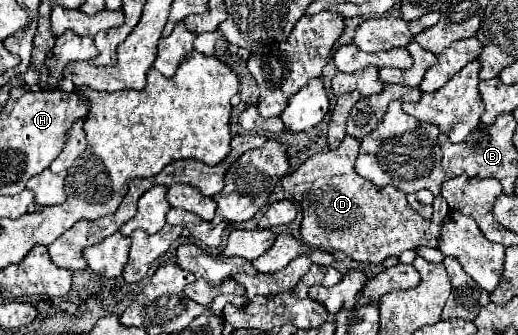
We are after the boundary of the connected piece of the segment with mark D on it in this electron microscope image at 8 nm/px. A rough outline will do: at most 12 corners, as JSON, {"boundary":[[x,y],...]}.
{"boundary":[[360,140],[310,156],[282,186],[312,248],[380,264],[438,246],[422,218],[354,172]]}

